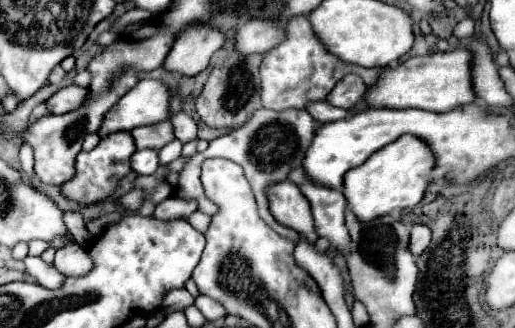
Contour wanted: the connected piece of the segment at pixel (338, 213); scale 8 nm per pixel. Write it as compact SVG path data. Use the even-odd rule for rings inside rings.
M312 183L302 185L302 193L310 201L316 233L320 237L328 237L334 249L348 255L350 235L348 229L344 227L346 197L340 191L330 191Z

